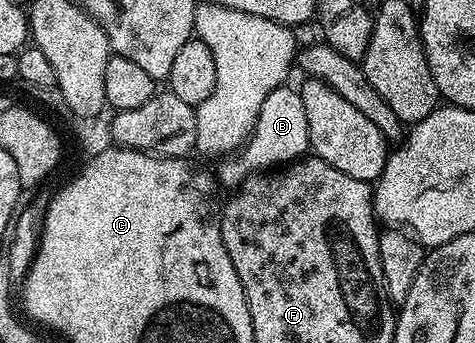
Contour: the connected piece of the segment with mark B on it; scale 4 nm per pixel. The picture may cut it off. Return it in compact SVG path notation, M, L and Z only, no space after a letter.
M291 86L273 90L269 98L261 102L261 114L257 114L255 129L241 151L218 161L218 183L238 186L252 174L278 169L308 155L310 146L309 122L305 122L305 106L301 103L301 94Z

